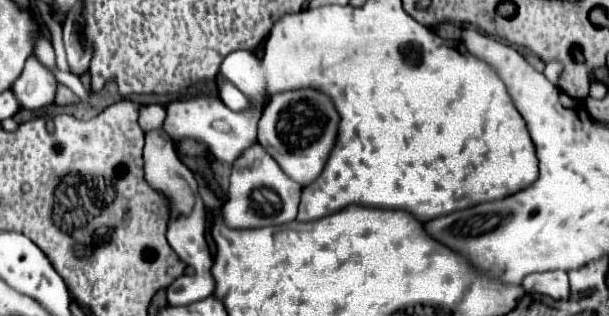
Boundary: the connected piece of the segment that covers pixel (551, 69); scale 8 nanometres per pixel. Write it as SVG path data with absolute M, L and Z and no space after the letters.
M551 61L545 64L544 75L553 84L557 85L561 74L561 64L557 61Z

